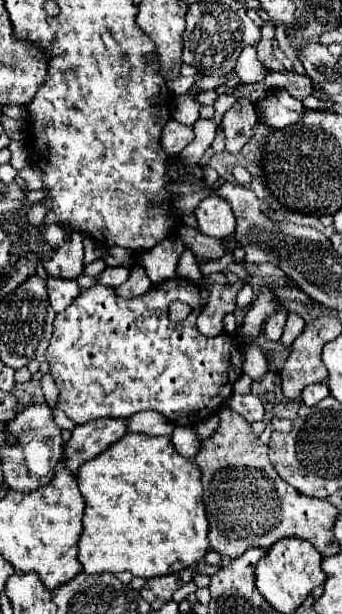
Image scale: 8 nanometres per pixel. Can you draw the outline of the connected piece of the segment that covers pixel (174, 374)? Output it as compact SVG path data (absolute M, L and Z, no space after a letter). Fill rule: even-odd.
M181 277L153 285L145 295L135 299L121 299L111 287L105 285L85 289L81 297L73 301L73 305L57 313L53 337L45 353L47 363L51 365L51 377L59 387L57 407L75 425L83 425L101 417L127 419L133 413L145 409L159 411L173 425L191 427L201 423L205 417L209 417L209 413L215 413L231 397L233 383L243 373L243 353L233 341L233 335L223 333L219 337L205 337L197 331L195 321L201 311L197 285ZM173 301L189 303L193 313L179 323L171 323L169 305Z

